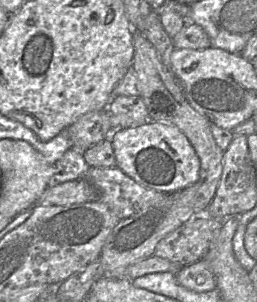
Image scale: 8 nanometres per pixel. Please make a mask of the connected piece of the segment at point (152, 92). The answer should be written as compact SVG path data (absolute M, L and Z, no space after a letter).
M134 30L133 44L132 69L136 74L137 87L150 121L170 123L187 137L200 159L200 172L194 184L183 190L168 193L160 203L142 208L131 217L121 219L113 228L99 256L104 277L113 279L126 278L127 268L137 261L154 256L157 244L164 237L193 217L205 214L214 198L223 170L224 151L215 142L211 132L212 123L188 103L180 83L163 66L154 46L141 33Z

